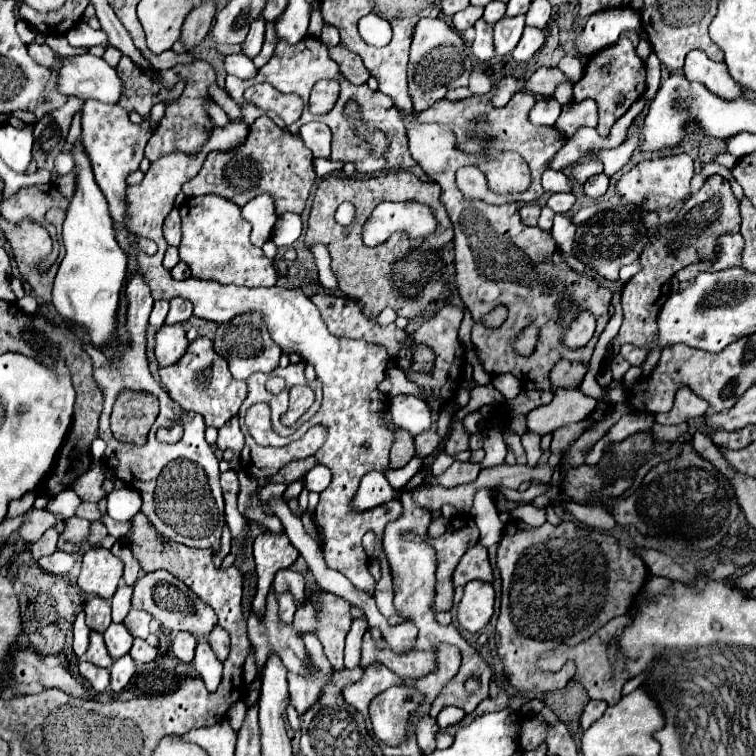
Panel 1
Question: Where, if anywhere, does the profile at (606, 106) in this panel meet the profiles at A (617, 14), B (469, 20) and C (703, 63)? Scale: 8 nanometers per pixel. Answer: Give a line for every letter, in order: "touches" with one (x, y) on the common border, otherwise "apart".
A: touches (607, 46)
B: apart
C: apart

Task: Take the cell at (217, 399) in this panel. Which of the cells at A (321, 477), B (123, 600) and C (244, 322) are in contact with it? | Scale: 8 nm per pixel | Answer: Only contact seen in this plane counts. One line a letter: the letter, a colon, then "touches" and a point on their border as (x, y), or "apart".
A: apart
B: apart
C: touches (226, 362)

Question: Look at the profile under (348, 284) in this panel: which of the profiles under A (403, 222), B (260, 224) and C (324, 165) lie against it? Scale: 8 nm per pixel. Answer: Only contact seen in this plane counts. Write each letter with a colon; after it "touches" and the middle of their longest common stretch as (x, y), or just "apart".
A: touches (396, 201)
B: apart
C: touches (331, 174)

